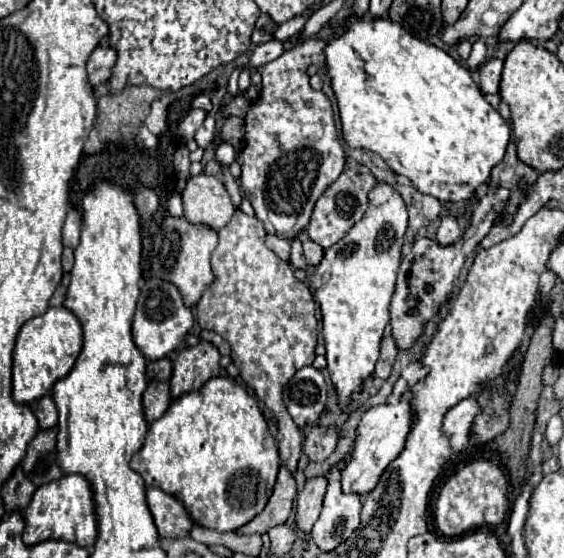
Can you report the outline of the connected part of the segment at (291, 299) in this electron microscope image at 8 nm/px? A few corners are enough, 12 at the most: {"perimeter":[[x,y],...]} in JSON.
{"perimeter":[[240,209],[218,231],[202,329],[278,419],[280,465],[302,435],[282,389],[312,365],[316,305]]}

